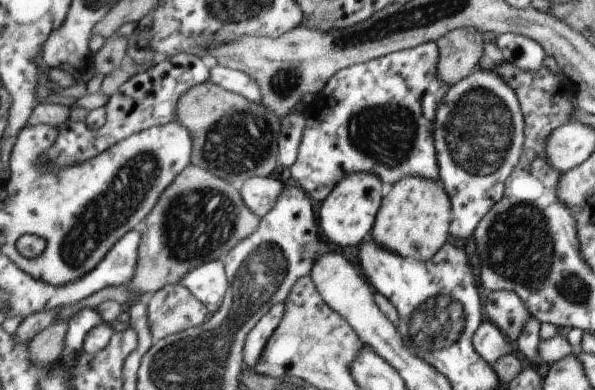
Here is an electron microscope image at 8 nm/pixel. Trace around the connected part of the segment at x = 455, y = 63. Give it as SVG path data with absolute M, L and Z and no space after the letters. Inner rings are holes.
M460 28L437 41L441 48L439 76L453 86L468 77L484 55L484 35L476 28Z

